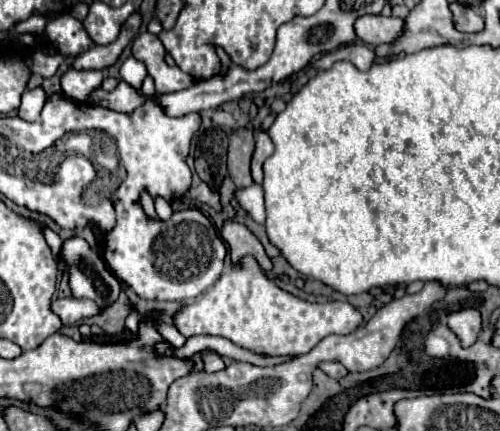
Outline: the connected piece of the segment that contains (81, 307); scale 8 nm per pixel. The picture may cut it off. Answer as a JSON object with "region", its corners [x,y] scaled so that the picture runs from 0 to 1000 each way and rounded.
{"region":[[[112,691],[100,705],[100,719],[128,747],[128,752],[148,752],[156,742],[180,738],[176,701],[156,696],[156,691]]]}

